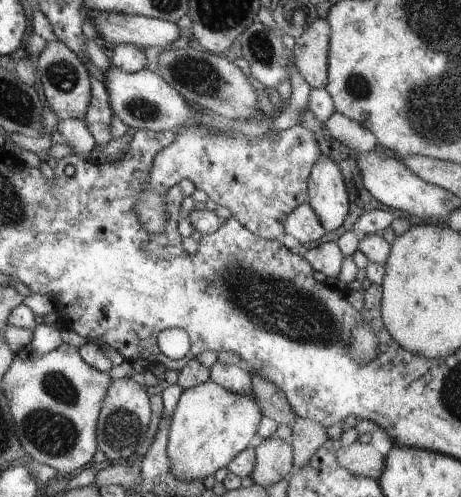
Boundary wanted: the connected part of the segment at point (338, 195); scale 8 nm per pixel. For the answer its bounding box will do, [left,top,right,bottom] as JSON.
[307,155,349,231]

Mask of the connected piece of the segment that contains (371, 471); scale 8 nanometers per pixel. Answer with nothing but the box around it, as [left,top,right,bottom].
[335,441,385,479]

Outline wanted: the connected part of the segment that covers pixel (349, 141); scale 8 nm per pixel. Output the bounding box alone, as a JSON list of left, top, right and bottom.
[324,113,380,152]

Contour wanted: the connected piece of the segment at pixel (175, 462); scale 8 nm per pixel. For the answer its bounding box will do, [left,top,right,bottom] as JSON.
[167,380,264,481]

